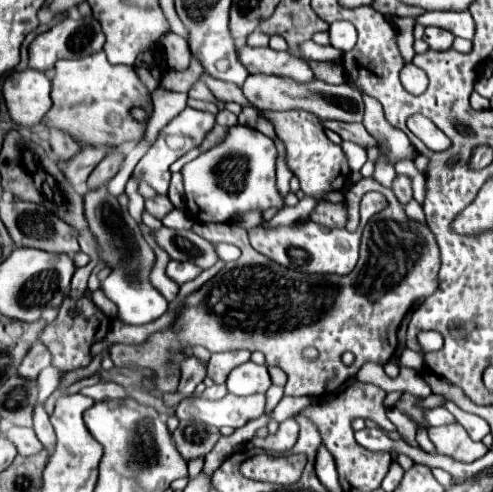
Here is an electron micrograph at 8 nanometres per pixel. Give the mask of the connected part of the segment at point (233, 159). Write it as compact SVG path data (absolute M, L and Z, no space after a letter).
M232 126L222 144L190 160L180 170L184 176L186 206L190 216L196 220L204 216L206 222L228 222L232 220L232 214L248 212L254 208L280 208L284 200L276 190L274 166L276 146L268 136L248 126Z

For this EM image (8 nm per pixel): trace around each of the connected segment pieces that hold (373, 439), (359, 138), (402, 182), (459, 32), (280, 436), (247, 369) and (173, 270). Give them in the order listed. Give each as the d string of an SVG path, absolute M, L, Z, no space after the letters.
M364 428L356 432L356 442L368 450L392 450L394 442L380 428Z
M324 120L322 122L324 128L330 128L332 132L336 132L338 136L342 136L342 140L350 140L350 142L356 142L364 148L368 146L376 146L374 138L364 130L362 124L340 124L338 120Z
M396 176L392 190L402 206L406 206L412 200L412 186L410 186L410 180L406 176Z
M462 10L462 12L424 12L422 16L416 18L416 22L424 24L424 26L444 28L444 30L452 32L454 36L460 36L466 40L474 40L474 34L476 34L476 24L474 24L468 10Z
M294 416L294 418L284 420L274 436L252 438L252 442L254 442L258 448L264 448L266 451L286 453L286 450L290 450L294 444L296 444L299 430L300 428L298 422L296 422L296 416Z
M254 362L240 364L236 370L228 374L226 386L230 394L236 396L250 396L256 392L266 392L270 388L270 376L266 366L258 366Z
M170 260L168 268L166 268L166 274L172 280L176 280L178 284L194 280L200 272L202 272L202 268L196 268L196 264L192 264L192 262L176 262L176 260Z

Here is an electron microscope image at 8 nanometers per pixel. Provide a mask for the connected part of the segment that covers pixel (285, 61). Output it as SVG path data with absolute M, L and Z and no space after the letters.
M242 46L238 50L238 58L248 68L250 74L284 76L284 78L296 80L300 84L312 82L316 78L310 64L304 58L298 58L290 52L276 52L272 48Z

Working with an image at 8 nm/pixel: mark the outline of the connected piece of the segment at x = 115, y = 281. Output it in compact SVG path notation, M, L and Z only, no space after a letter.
M104 184L84 194L84 214L92 236L96 238L98 264L110 268L110 274L100 282L100 288L118 306L118 320L130 326L140 326L166 314L168 300L150 282L156 254L146 242L140 224L130 216L128 208L120 206L118 198L108 194L108 186Z

